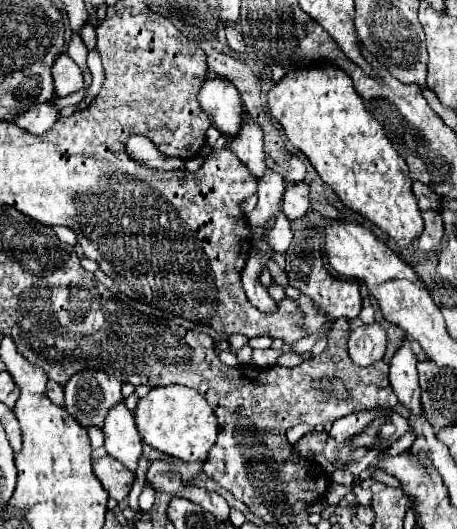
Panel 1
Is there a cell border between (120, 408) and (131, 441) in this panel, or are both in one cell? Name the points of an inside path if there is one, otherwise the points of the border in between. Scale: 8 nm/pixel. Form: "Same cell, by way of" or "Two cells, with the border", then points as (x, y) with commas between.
Same cell, by way of (127, 425)

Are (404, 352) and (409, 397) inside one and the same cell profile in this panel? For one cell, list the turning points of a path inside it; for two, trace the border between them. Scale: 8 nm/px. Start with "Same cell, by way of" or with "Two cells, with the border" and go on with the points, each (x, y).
Same cell, by way of (397, 378)

